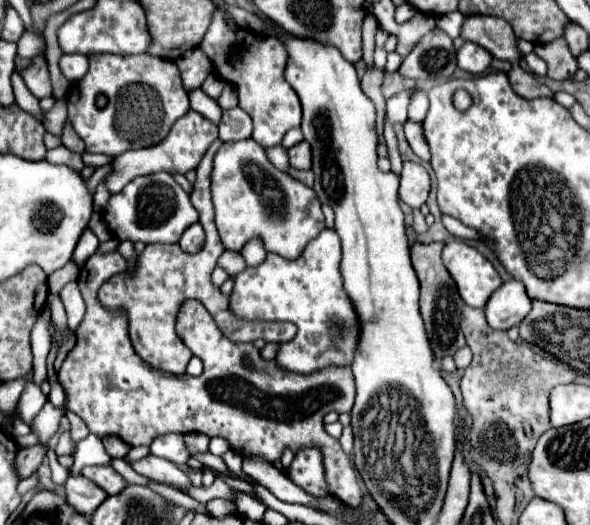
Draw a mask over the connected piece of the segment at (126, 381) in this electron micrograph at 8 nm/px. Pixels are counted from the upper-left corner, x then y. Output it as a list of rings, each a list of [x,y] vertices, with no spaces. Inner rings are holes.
[[[119,251],[111,253],[93,253],[89,261],[83,265],[79,275],[79,289],[87,305],[87,313],[83,323],[77,327],[77,343],[71,349],[71,353],[65,357],[61,369],[59,369],[59,383],[65,389],[67,395],[67,409],[75,415],[79,415],[89,431],[97,437],[115,435],[123,439],[129,447],[145,445],[149,447],[151,441],[165,433],[205,433],[209,437],[225,437],[229,439],[231,447],[239,455],[261,455],[267,461],[275,461],[281,457],[285,447],[291,447],[293,451],[301,447],[321,447],[325,457],[325,473],[329,481],[329,493],[341,499],[345,505],[359,507],[361,505],[361,487],[357,481],[357,473],[353,469],[353,463],[347,453],[343,453],[337,439],[329,437],[323,429],[323,417],[329,411],[347,411],[345,405],[353,405],[355,401],[355,381],[351,367],[325,367],[317,369],[309,375],[297,375],[291,371],[285,371],[275,359],[267,361],[261,357],[261,351],[253,343],[233,343],[231,339],[225,339],[221,329],[217,327],[215,319],[209,315],[209,311],[199,301],[185,301],[181,311],[177,315],[177,335],[183,339],[183,343],[191,349],[191,353],[199,359],[203,358],[203,375],[191,377],[191,375],[171,375],[153,369],[149,363],[145,363],[133,349],[127,329],[127,315],[125,311],[111,311],[105,309],[99,299],[99,287],[109,281],[113,275],[123,273],[127,269],[127,261],[119,255]],[[243,355],[249,355],[253,359],[255,369],[243,367]],[[125,399],[137,401],[137,403],[125,403]]]

